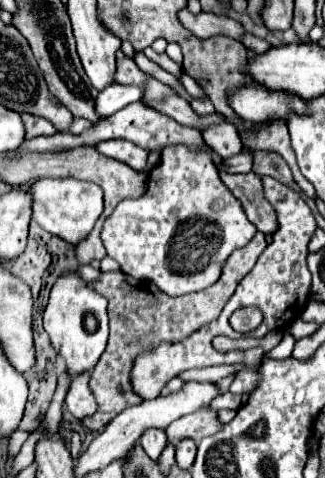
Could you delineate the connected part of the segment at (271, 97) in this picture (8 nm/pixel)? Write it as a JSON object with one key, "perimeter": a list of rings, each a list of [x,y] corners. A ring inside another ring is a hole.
{"perimeter":[[[241,88],[231,98],[233,110],[247,122],[265,122],[273,118],[287,120],[289,110],[293,108],[297,114],[307,112],[305,102],[295,100],[293,104],[279,92],[265,92],[257,88]]]}

